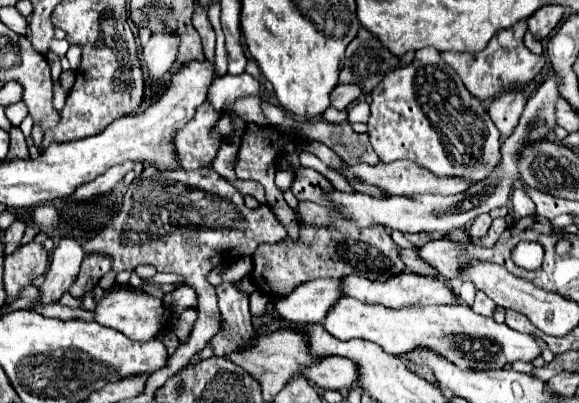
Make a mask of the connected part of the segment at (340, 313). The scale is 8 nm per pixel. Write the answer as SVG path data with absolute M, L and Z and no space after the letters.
M344 296L328 312L324 328L338 340L370 340L394 356L412 352L416 348L428 348L464 370L500 370L516 360L534 362L538 356L542 356L542 346L536 342L536 338L516 332L506 324L496 324L494 318L484 318L464 304L388 308L382 304L364 304Z

